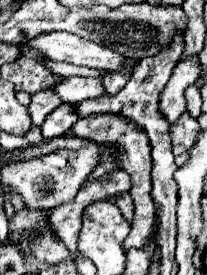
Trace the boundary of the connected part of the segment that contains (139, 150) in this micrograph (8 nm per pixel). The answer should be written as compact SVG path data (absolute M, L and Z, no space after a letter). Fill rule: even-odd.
M100 114L100 116L86 116L80 118L74 126L72 126L74 134L86 140L94 140L98 144L108 144L112 148L118 146L118 152L114 154L114 158L118 160L120 168L124 172L130 174L132 180L132 188L130 188L130 196L134 200L134 218L132 218L132 232L128 234L128 238L124 240L124 250L130 248L140 248L148 242L148 236L152 232L152 224L154 224L154 202L152 202L152 182L150 182L150 170L152 170L152 160L150 160L150 144L148 144L148 136L146 132L134 124L132 120L124 118L124 116L116 116L116 114Z

